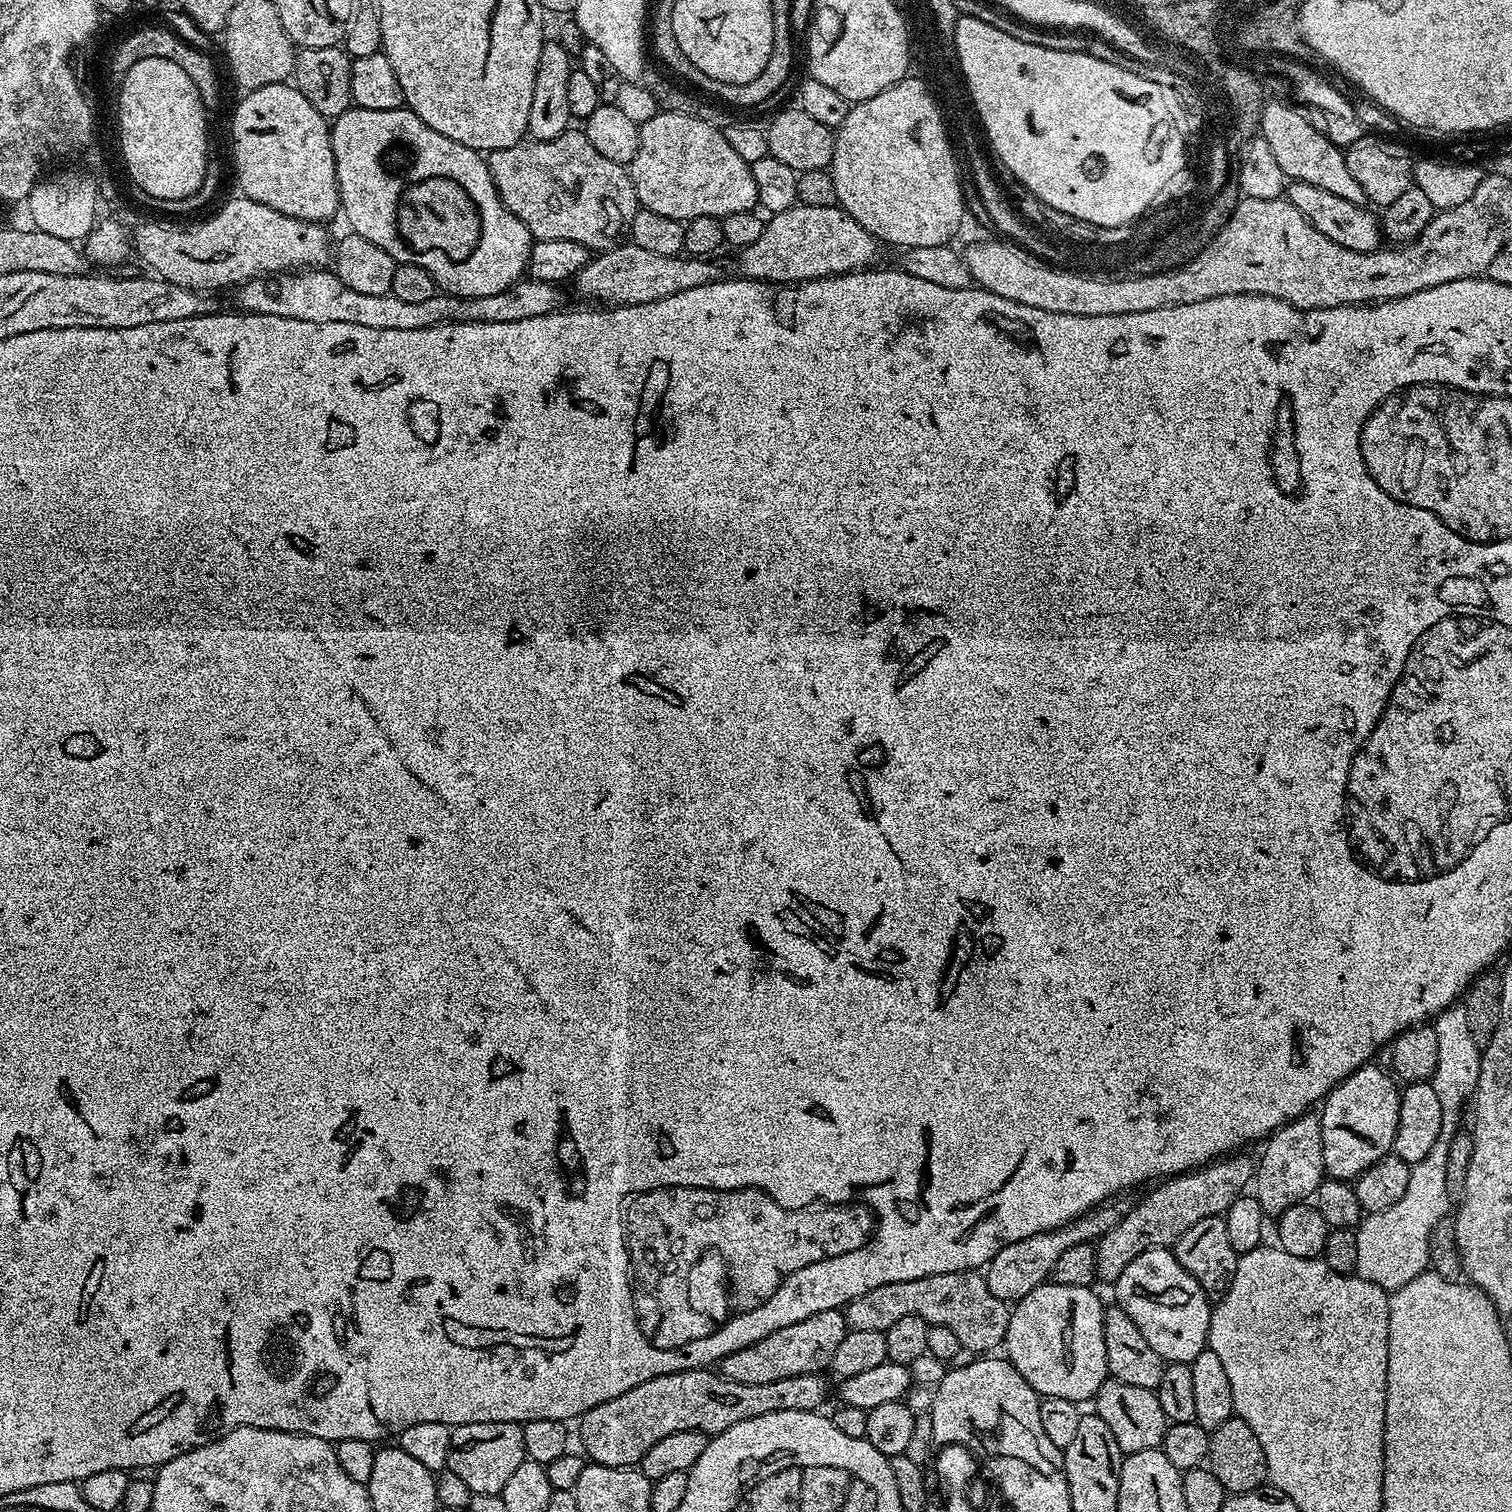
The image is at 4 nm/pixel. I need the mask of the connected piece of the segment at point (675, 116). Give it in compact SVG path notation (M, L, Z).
M659 111L650 122L640 125L638 154L634 154L630 165L632 185L640 208L654 210L654 214L666 214L687 222L699 216L719 216L738 214L738 210L753 210L757 207L756 187L752 165L747 164L730 142L726 142L723 131L704 122L690 113L672 113Z

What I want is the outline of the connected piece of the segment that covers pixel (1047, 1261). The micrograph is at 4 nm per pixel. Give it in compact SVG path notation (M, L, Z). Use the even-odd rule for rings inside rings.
M1112 1206L1094 1208L1086 1215L1078 1217L1072 1224L1049 1232L1039 1232L1030 1238L1022 1238L1022 1242L1014 1242L998 1250L998 1254L994 1254L994 1258L986 1265L986 1271L983 1273L986 1286L990 1286L990 1294L1005 1302L1015 1302L1030 1294L1030 1290L1045 1283L1051 1277L1054 1262L1058 1262L1059 1256L1065 1250L1070 1250L1070 1246L1099 1241L1100 1237L1105 1236L1119 1222L1121 1209L1108 1207Z

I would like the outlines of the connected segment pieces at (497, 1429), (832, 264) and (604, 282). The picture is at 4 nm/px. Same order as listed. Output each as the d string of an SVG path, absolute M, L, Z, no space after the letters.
M470 1422L458 1424L450 1434L450 1454L447 1471L458 1474L473 1496L478 1494L500 1495L506 1481L526 1459L522 1442L522 1427L514 1422Z
M797 202L790 210L771 213L762 230L762 238L739 249L739 275L779 285L820 280L823 276L840 276L843 272L859 272L875 265L879 247L881 245L876 237L871 236L857 220L850 218L843 208Z
M621 242L615 248L593 255L582 265L574 277L576 292L588 300L601 300L604 306L641 304L654 302L658 298L670 298L682 290L694 290L694 286L710 284L721 279L722 272L712 258L693 258L687 254L663 256L631 242Z

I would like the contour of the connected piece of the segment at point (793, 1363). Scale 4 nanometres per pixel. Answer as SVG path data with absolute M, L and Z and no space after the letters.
M841 1309L822 1310L822 1314L810 1314L810 1318L794 1322L794 1326L782 1326L782 1330L774 1330L774 1334L766 1334L766 1338L730 1354L720 1361L718 1371L734 1382L747 1384L778 1382L781 1378L794 1378L798 1374L823 1373L831 1365L834 1350L838 1350L848 1331L848 1322Z

